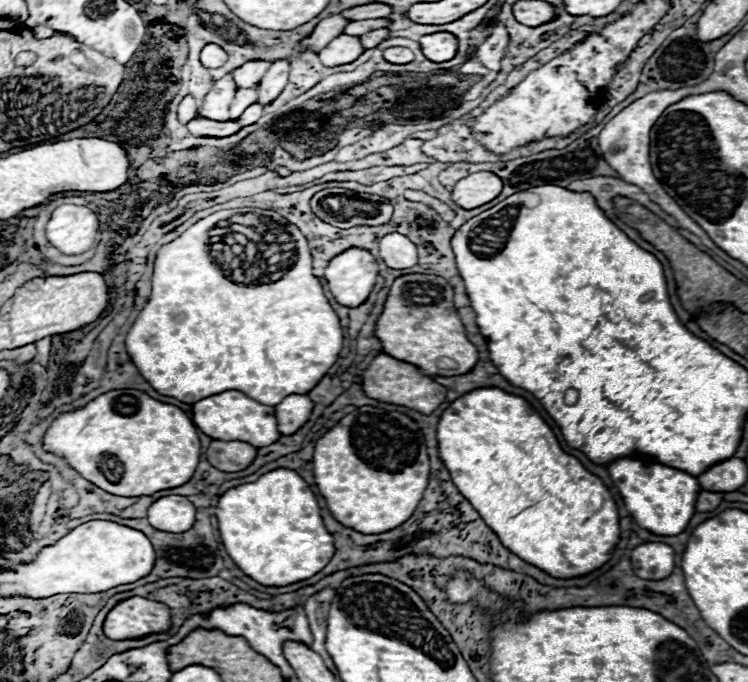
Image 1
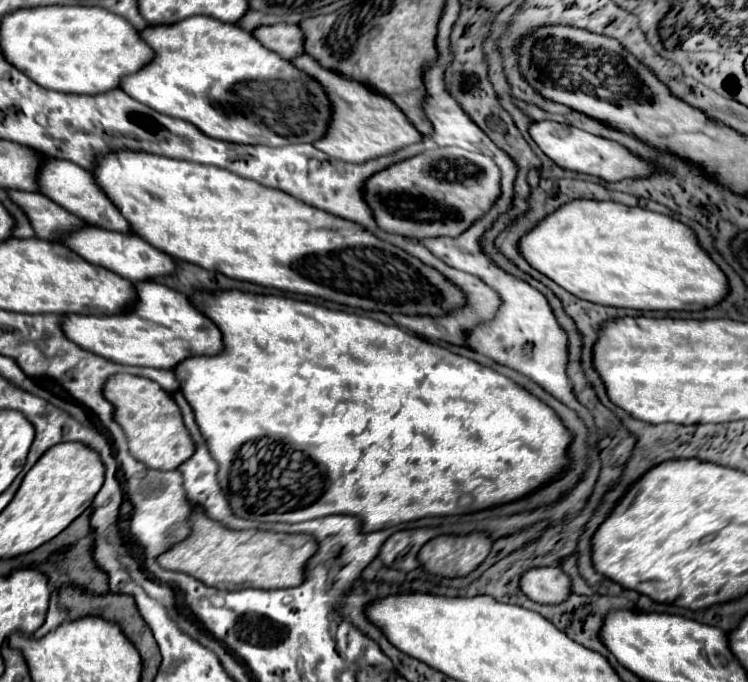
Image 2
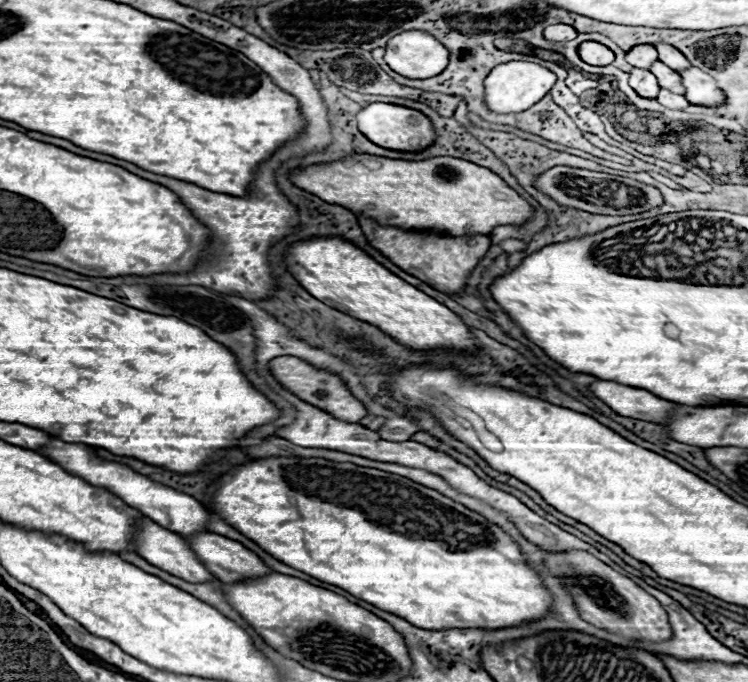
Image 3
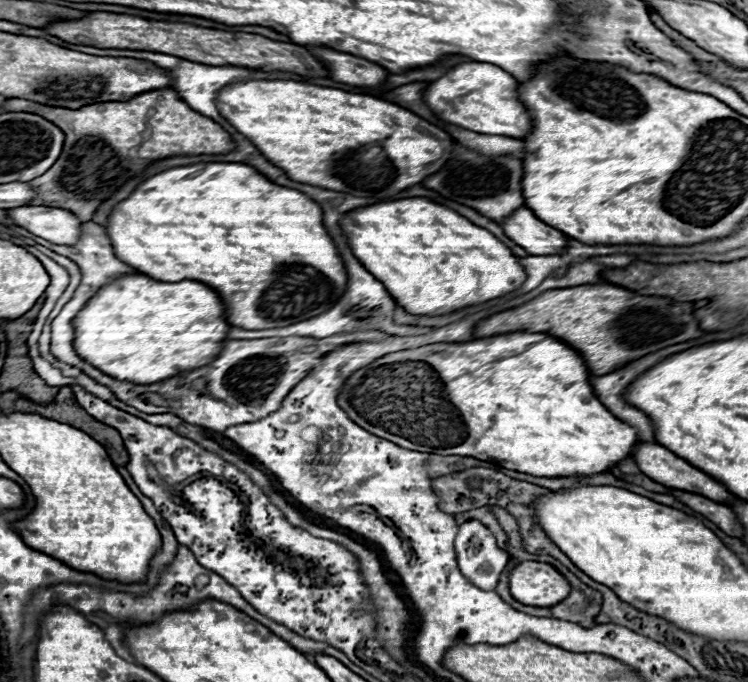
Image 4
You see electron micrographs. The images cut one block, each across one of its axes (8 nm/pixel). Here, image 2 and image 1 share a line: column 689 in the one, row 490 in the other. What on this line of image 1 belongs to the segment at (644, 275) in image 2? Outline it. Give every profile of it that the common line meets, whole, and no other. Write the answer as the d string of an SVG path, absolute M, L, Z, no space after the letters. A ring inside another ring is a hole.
M276 468L252 484L226 490L214 508L222 544L236 566L264 586L286 586L320 572L334 556L332 534L324 528L316 496L300 474Z

